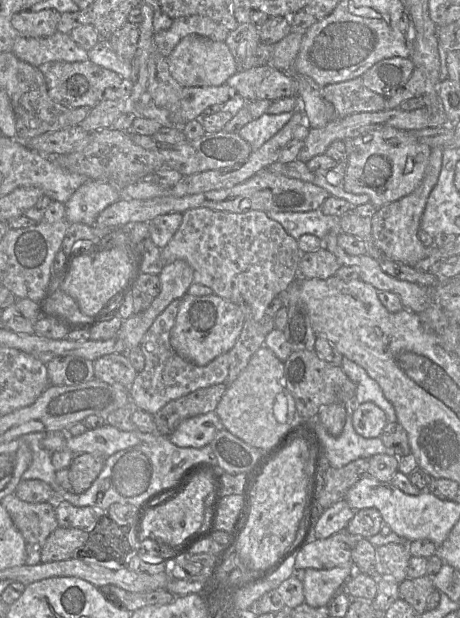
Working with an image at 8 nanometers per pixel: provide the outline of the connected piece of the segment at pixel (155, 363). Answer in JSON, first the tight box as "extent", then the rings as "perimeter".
{"extent":[129,300,228,415],"perimeter":[[[181,300],[172,301],[156,317],[140,343],[145,367],[141,372],[137,373],[129,394],[136,408],[151,415],[162,409],[168,402],[183,397],[195,390],[223,384],[228,376],[228,353],[216,357],[205,366],[197,366],[183,359],[172,348],[170,344],[170,331],[175,324],[180,302]]]}

